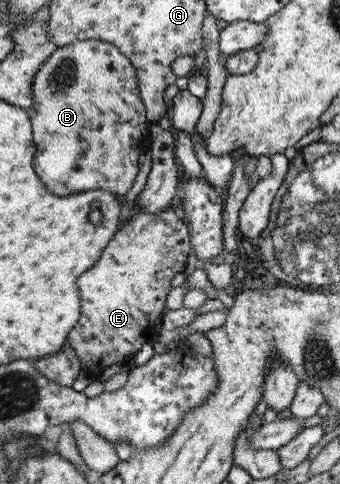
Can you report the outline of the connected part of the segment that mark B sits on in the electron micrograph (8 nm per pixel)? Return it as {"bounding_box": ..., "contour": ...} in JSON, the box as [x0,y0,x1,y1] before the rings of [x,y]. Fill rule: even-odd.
{"bounding_box":[32,40,150,196],"contour":[[[79,40],[57,47],[32,80],[33,170],[55,196],[105,190],[124,195],[137,175],[137,156],[150,142],[136,70],[110,42]]]}

